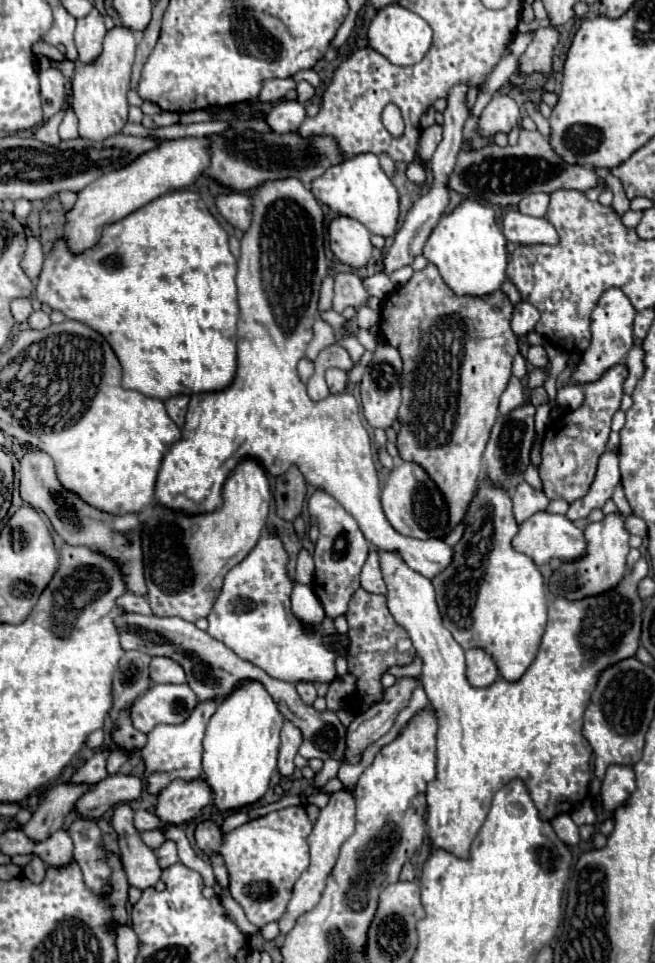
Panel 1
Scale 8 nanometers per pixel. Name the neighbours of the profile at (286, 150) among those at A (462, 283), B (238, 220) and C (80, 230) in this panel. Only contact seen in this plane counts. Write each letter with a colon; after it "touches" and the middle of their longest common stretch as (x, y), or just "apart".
A: apart
B: touches (239, 191)
C: touches (209, 155)

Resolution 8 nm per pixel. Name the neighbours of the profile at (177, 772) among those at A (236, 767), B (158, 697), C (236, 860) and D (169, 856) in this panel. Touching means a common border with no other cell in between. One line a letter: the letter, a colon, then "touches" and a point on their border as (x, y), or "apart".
A: touches (202, 740)
B: touches (173, 724)
C: apart
D: apart

